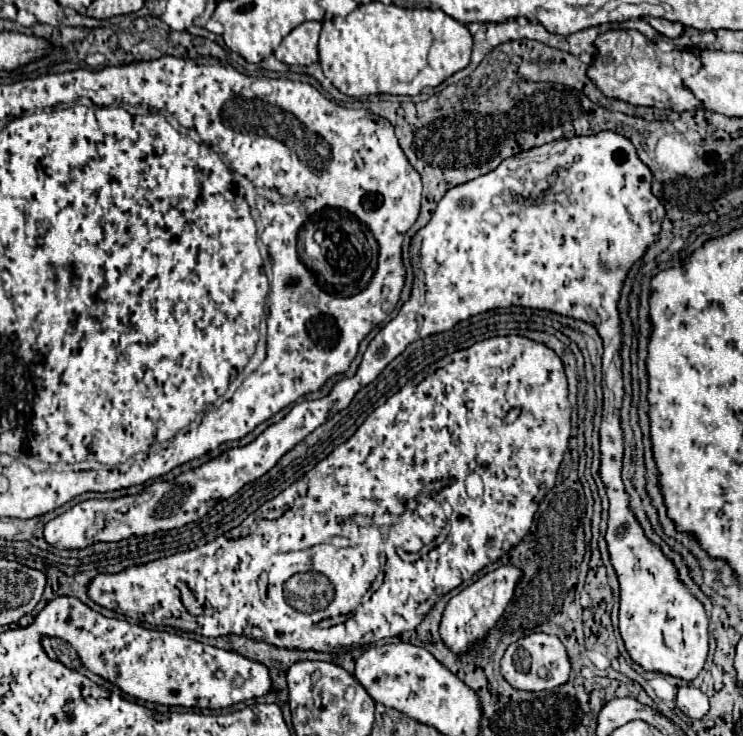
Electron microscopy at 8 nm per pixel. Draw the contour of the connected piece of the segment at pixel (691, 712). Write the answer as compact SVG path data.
M682 686L678 690L678 708L692 720L702 720L708 714L708 698L702 690L694 686Z

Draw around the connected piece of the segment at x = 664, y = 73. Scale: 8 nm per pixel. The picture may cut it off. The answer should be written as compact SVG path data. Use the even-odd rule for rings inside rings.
M608 30L606 34L600 34L594 42L596 56L592 64L588 66L588 78L596 84L596 88L608 96L616 98L634 106L656 106L660 110L694 110L700 106L700 102L682 86L682 80L694 74L698 70L698 58L690 52L662 52L652 40L648 40L638 30ZM626 68L626 78L618 78L618 70Z

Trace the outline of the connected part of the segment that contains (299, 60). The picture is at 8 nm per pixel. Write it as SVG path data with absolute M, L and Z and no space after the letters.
M304 22L294 28L282 44L276 48L274 56L284 64L312 64L318 60L318 36L320 22Z

